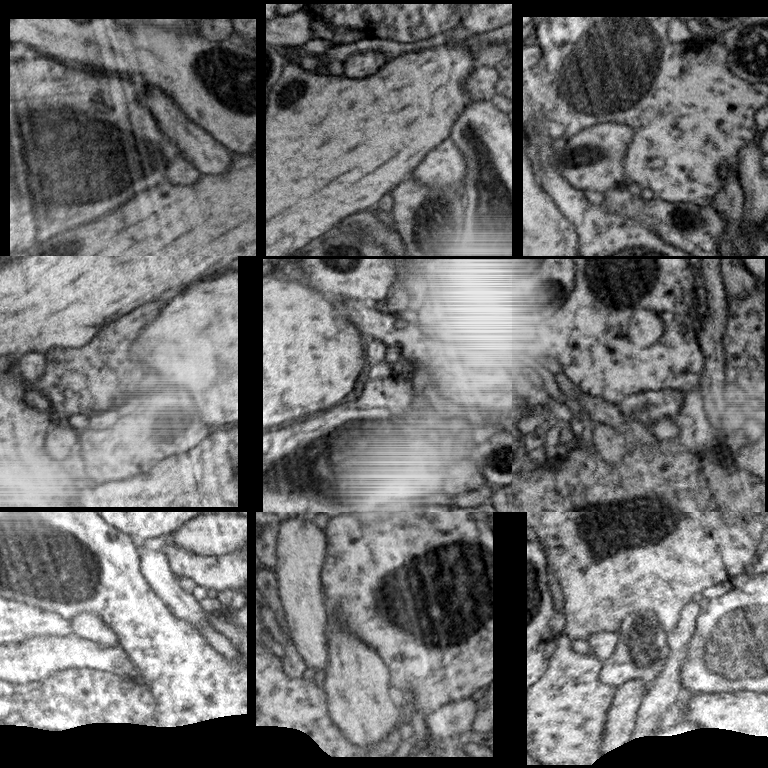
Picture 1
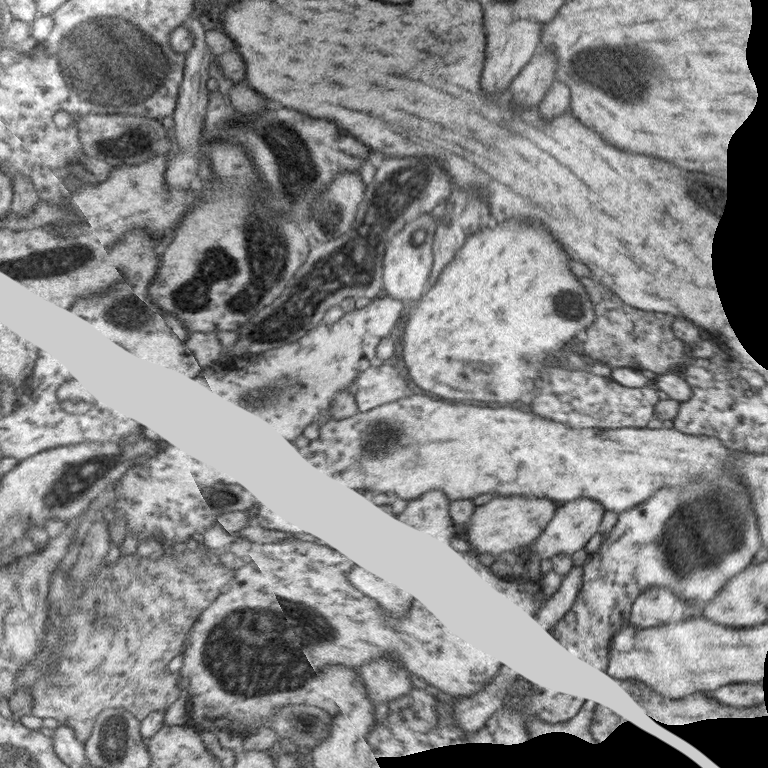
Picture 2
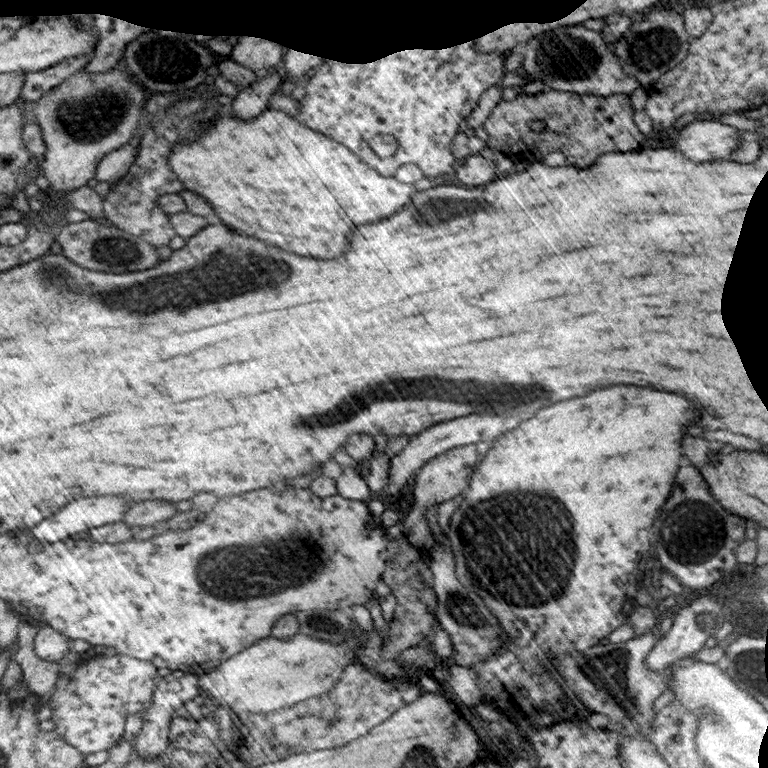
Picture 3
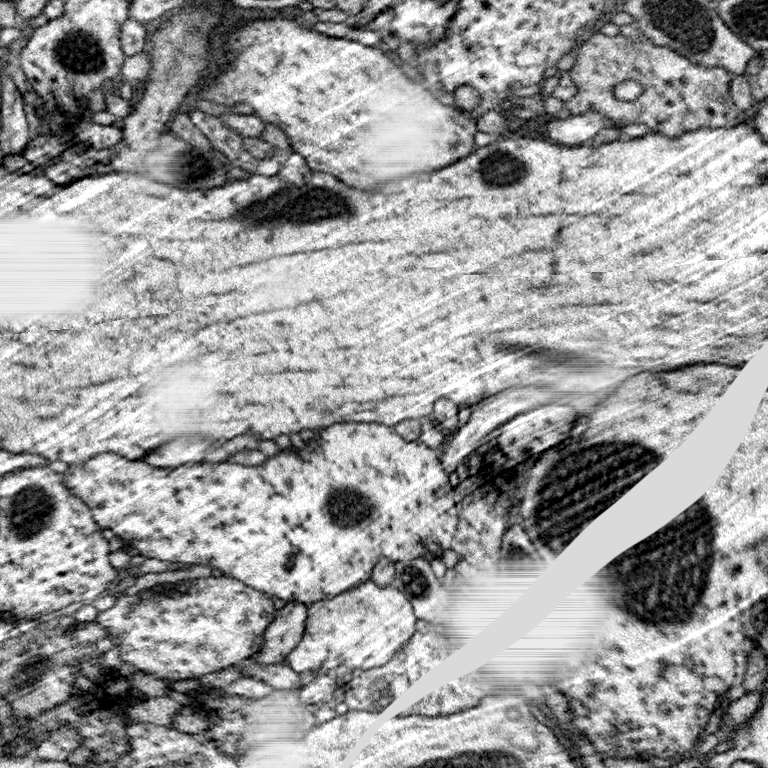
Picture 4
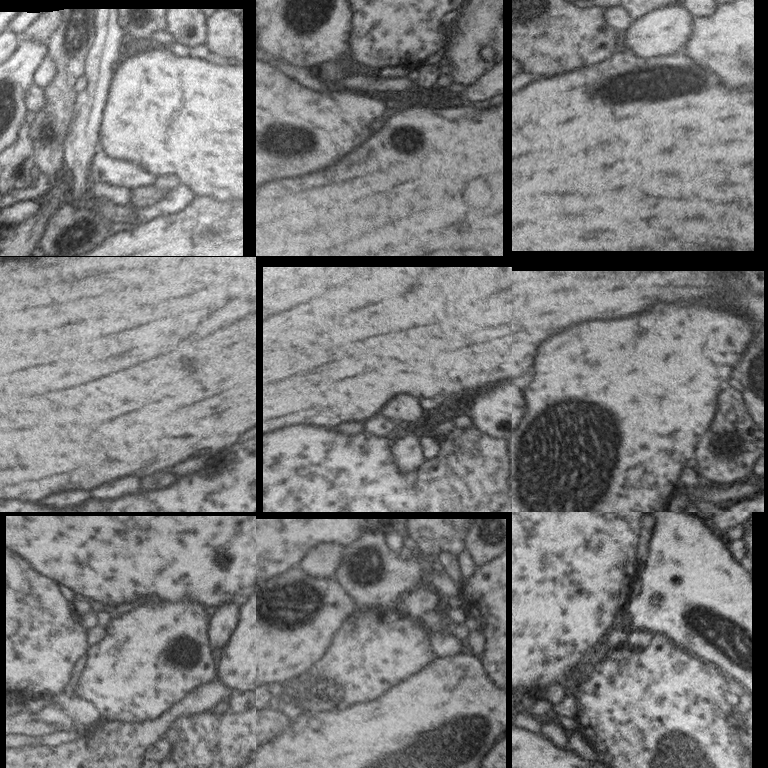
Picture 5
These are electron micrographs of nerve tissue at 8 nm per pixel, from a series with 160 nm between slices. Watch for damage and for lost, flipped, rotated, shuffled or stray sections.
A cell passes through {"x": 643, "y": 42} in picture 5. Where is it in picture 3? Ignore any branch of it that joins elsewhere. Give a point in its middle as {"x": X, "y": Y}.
{"x": 700, "y": 141}

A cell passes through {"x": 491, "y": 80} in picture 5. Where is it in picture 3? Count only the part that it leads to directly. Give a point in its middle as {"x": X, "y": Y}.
{"x": 477, "y": 170}

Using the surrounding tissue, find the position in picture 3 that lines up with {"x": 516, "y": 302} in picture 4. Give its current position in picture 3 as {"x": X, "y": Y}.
{"x": 415, "y": 342}

